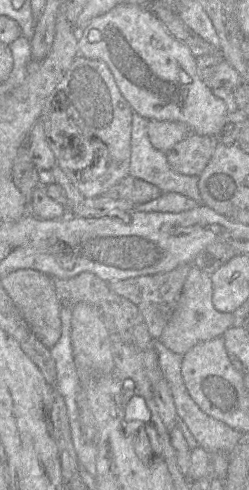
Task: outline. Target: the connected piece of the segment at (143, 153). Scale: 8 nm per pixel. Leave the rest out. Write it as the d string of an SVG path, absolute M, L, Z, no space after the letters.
M133 111L129 175L157 186L163 193L179 193L202 204L198 176L183 175L171 168L166 153L151 144L148 122Z

